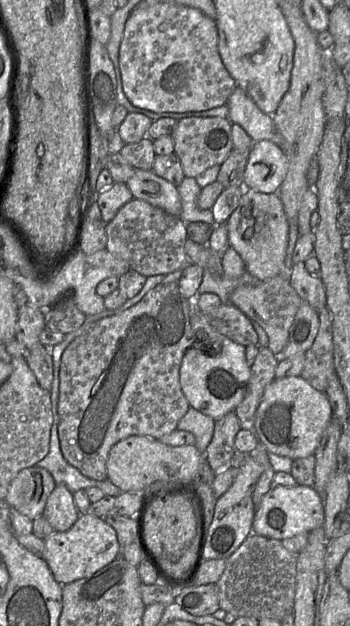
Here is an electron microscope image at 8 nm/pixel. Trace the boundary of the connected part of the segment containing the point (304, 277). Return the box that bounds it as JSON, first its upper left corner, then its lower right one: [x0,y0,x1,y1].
[290,262,327,311]

